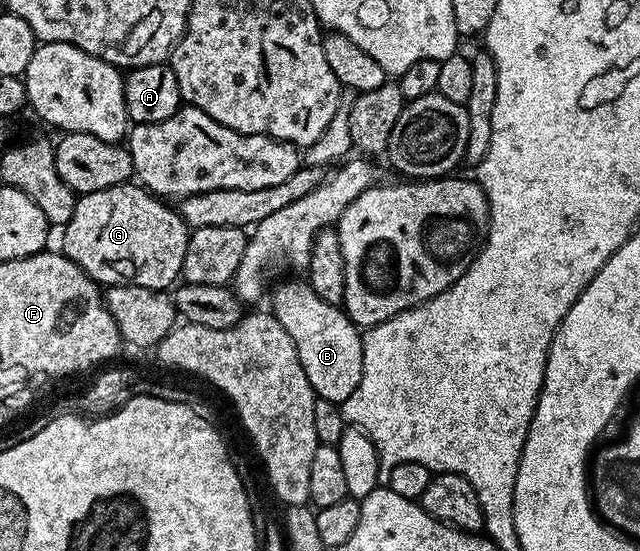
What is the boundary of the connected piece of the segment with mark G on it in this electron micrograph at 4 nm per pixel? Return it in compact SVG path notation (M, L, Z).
M137 182L78 195L75 214L71 214L71 222L63 226L62 232L65 233L61 236L60 251L92 280L96 280L98 285L134 284L144 288L168 289L168 284L176 285L181 276L183 254L187 254L191 229L176 207L168 208L165 204L168 203L164 199L158 198Z

